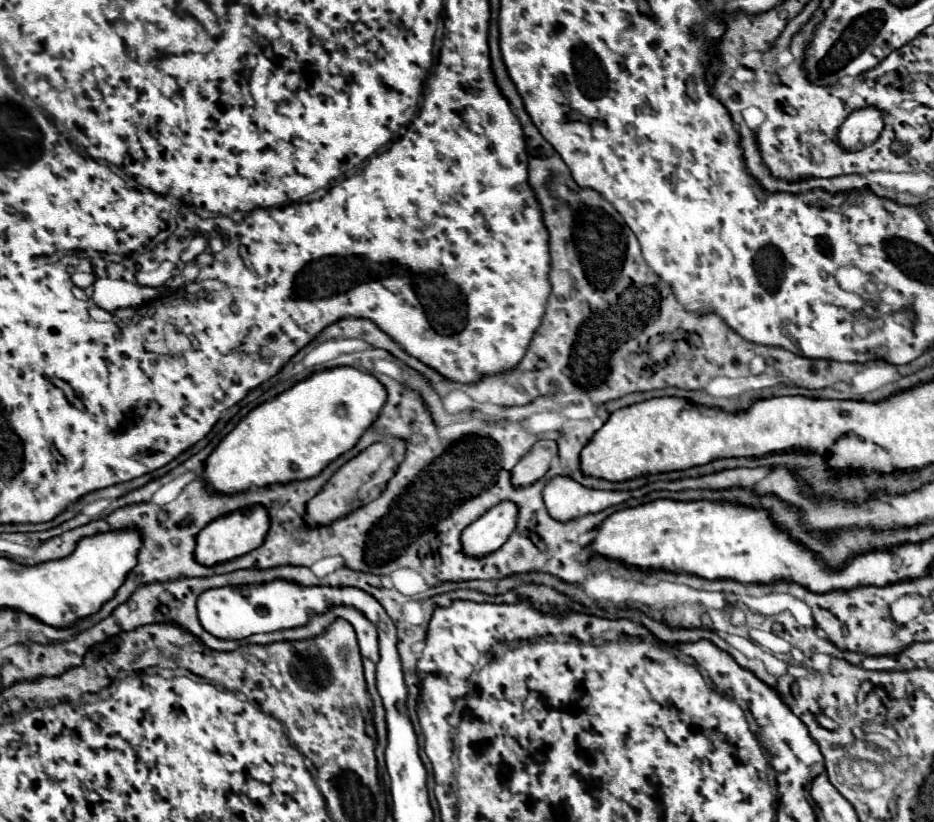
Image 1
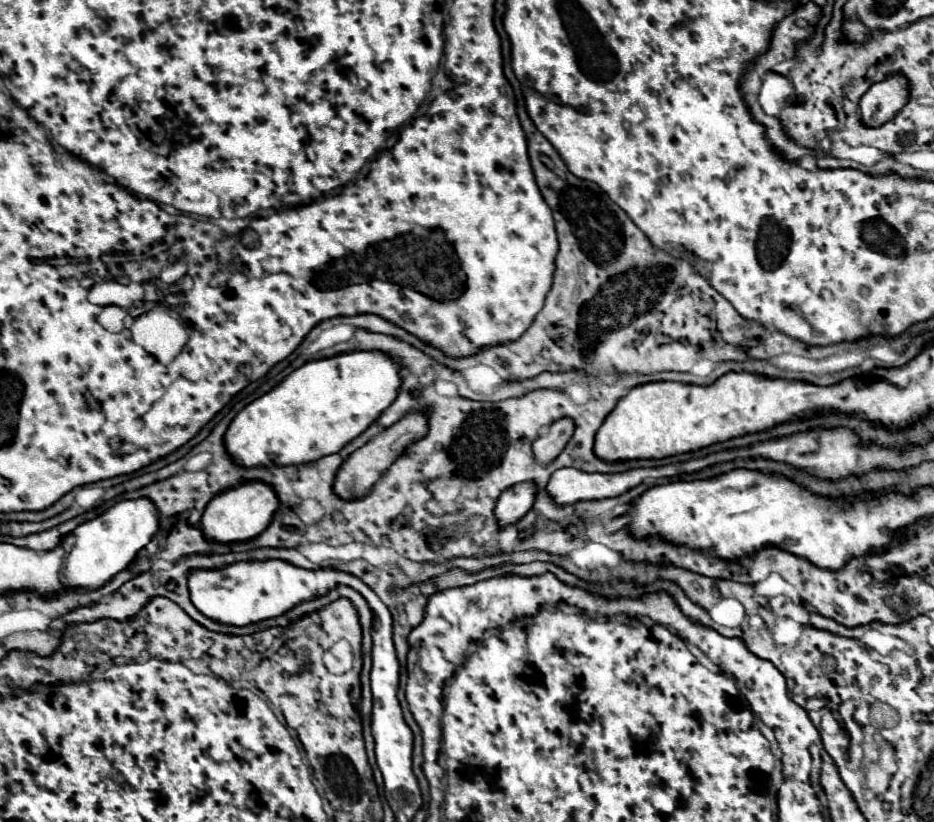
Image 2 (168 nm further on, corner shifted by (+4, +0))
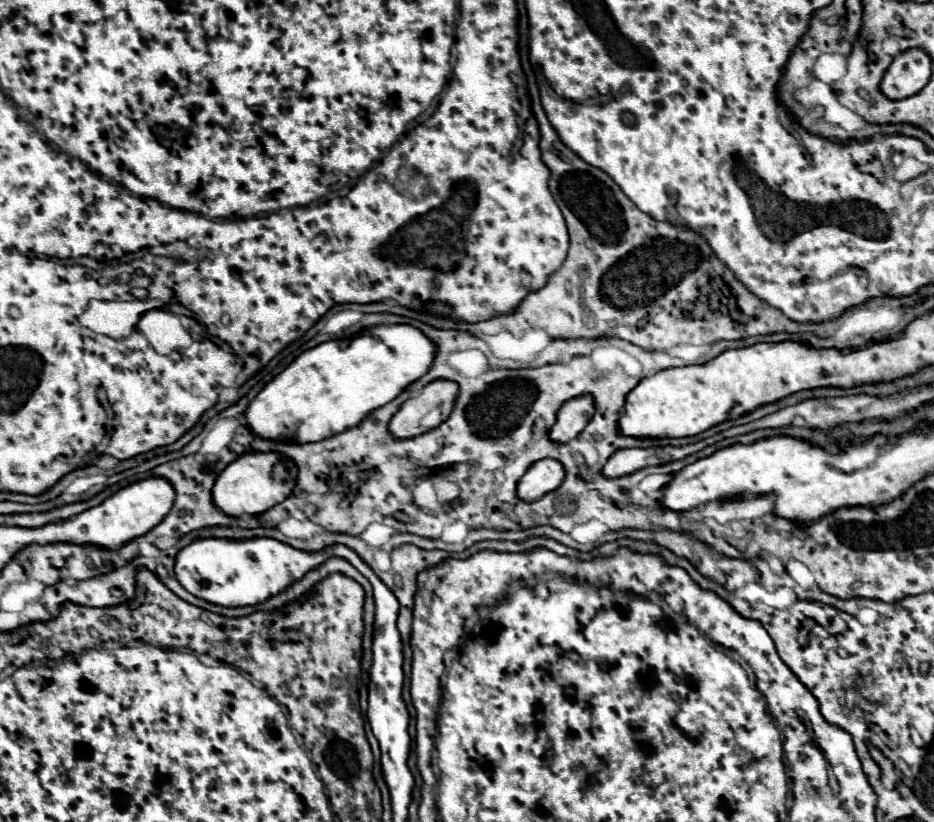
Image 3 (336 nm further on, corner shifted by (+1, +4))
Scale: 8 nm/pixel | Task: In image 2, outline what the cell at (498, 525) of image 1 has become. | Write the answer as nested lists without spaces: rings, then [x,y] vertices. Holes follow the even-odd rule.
[[[524,481],[524,483],[516,483],[512,487],[508,487],[496,505],[496,517],[500,521],[500,525],[508,525],[508,523],[516,523],[520,521],[534,505],[536,501],[536,483],[532,481]]]

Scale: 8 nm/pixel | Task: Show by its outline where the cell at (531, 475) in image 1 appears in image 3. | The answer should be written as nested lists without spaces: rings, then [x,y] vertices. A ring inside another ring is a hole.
[[[591,395],[575,397],[561,405],[557,413],[557,421],[549,431],[549,439],[553,443],[569,443],[579,437],[583,427],[589,423],[589,417],[595,413]]]

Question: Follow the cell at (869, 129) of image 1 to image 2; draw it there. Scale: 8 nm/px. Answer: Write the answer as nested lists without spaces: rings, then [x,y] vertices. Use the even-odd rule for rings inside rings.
[[[890,75],[874,83],[860,99],[860,115],[864,125],[878,127],[890,121],[910,99],[908,79],[904,75]]]

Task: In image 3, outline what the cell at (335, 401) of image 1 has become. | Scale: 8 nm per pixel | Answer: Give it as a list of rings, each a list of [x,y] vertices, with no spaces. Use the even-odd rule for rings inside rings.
[[[379,325],[369,327],[365,333],[351,339],[321,343],[301,353],[283,373],[263,387],[263,391],[249,403],[245,411],[245,425],[261,439],[291,439],[299,445],[329,439],[357,427],[371,411],[393,401],[407,385],[429,371],[433,357],[435,345],[411,325]]]

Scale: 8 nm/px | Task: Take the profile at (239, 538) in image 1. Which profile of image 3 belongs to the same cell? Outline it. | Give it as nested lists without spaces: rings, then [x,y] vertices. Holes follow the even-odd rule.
[[[247,453],[231,463],[215,481],[213,503],[227,517],[261,515],[267,509],[285,501],[295,487],[295,465],[277,453]]]

